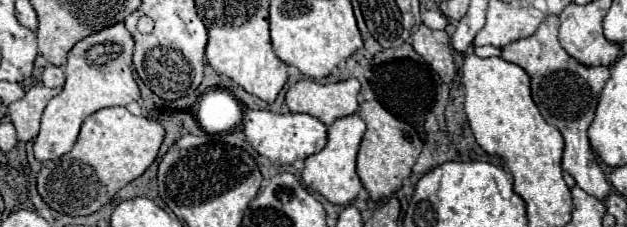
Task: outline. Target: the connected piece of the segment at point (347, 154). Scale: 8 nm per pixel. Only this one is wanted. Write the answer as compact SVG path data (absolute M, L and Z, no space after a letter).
M359 114L345 116L333 122L327 128L327 146L305 160L303 184L313 192L319 192L321 196L325 196L331 204L341 204L341 206L351 204L357 198L359 190L363 188L355 170L355 158L357 158L357 150L363 134L365 134L365 122L361 120Z

